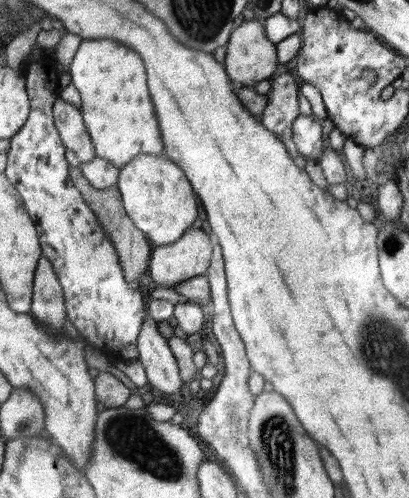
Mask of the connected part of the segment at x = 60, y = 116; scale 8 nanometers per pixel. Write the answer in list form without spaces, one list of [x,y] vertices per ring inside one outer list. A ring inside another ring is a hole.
[[[58,97],[52,106],[52,115],[63,145],[74,152],[80,163],[97,157],[80,109]]]

